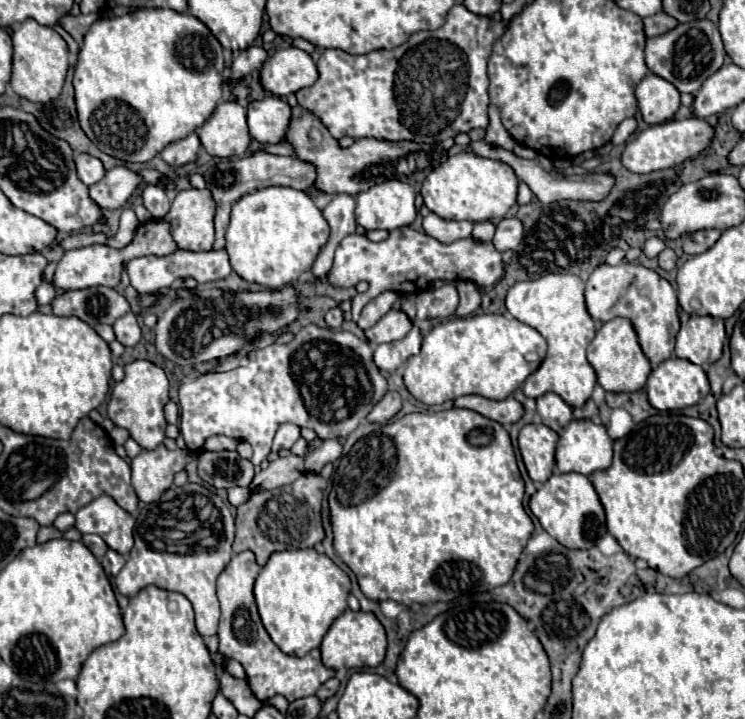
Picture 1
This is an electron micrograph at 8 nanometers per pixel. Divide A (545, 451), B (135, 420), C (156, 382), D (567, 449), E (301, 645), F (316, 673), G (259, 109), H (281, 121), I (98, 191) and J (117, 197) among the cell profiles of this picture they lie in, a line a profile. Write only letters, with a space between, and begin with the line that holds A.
A
B C
D
E
F
G H
I J

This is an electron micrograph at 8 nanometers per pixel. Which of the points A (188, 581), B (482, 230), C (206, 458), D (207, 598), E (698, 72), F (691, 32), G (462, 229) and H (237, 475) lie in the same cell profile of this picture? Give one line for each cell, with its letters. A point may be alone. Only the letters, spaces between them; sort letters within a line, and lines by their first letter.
A D
B
C H
E F
G

